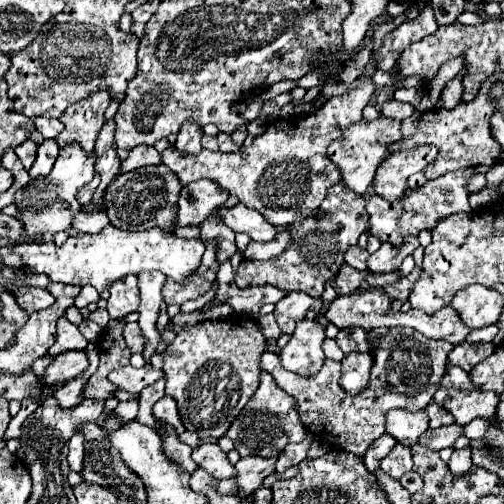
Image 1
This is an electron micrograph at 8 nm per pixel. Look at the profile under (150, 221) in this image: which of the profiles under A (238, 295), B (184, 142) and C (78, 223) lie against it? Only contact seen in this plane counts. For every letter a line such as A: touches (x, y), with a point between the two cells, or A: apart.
A: apart
B: apart
C: touches (107, 215)

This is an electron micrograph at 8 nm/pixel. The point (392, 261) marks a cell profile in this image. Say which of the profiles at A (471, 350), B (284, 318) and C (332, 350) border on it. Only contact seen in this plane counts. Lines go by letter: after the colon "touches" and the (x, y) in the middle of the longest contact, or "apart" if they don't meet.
A: apart
B: apart
C: apart

